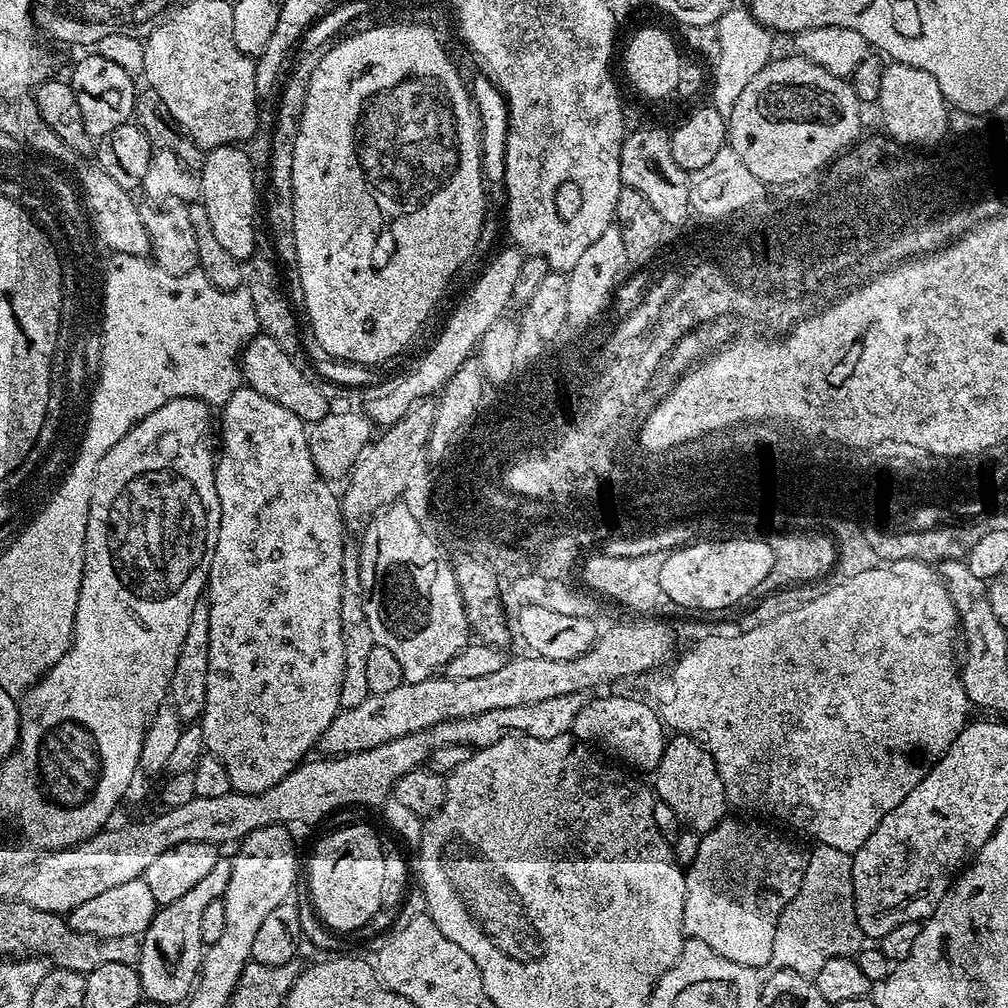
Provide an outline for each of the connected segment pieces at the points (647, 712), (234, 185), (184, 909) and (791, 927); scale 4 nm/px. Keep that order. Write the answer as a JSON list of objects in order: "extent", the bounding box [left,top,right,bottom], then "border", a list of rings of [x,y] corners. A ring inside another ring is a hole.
[{"extent":[571,696,666,773],"border":[[[600,696],[597,700],[589,699],[578,710],[572,723],[571,735],[601,753],[609,752],[610,755],[617,756],[621,760],[617,761],[629,769],[641,768],[648,773],[658,766],[666,743],[664,722],[656,713],[655,707],[648,702],[643,704],[632,696]]]},{"extent":[199,144,258,262],"border":[[[235,144],[207,149],[204,157],[204,168],[199,172],[200,200],[210,216],[211,227],[215,237],[227,253],[241,262],[248,262],[257,255],[256,249],[256,204],[258,208],[258,189],[254,186],[254,170],[251,168],[251,158],[243,147]]]},{"extent":[134,858,231,1005],"border":[[[222,858],[218,862],[214,862],[212,869],[188,893],[182,894],[182,898],[157,907],[150,926],[139,937],[140,957],[134,966],[140,979],[140,991],[145,1001],[153,1000],[156,1004],[183,1005],[191,996],[192,989],[195,988],[200,975],[200,964],[204,960],[206,951],[206,946],[202,942],[202,914],[206,911],[206,906],[210,906],[210,902],[223,897],[226,886],[230,882],[231,869],[231,859]]]},{"extent":[768,844,862,978],"border":[[[816,844],[813,852],[807,853],[808,861],[806,862],[806,874],[802,874],[802,886],[798,886],[798,894],[794,894],[794,898],[786,906],[786,910],[782,910],[782,914],[778,918],[778,930],[774,930],[774,950],[770,954],[770,962],[768,968],[779,970],[785,968],[791,972],[797,972],[809,978],[815,977],[818,970],[822,970],[822,966],[826,966],[826,962],[830,962],[830,958],[838,958],[839,956],[857,955],[856,951],[860,948],[860,940],[862,941],[862,933],[858,926],[858,918],[854,910],[854,882],[852,881],[852,856],[842,850],[834,850],[834,846],[826,846],[825,844]]]}]

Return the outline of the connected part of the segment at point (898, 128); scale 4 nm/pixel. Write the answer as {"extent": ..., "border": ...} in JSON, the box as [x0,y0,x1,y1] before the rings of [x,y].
{"extent":[881,62,950,150],"border":[[[895,62],[889,63],[884,73],[884,110],[881,114],[883,131],[889,137],[906,140],[920,150],[939,145],[944,140],[943,136],[948,136],[950,132],[950,105],[945,100],[942,86],[938,86],[934,74],[926,74],[926,70]]]}

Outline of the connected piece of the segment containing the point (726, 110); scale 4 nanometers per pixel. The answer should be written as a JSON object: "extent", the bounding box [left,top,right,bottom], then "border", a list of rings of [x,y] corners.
{"extent":[710,6,773,118],"border":[[[733,6],[722,14],[722,18],[716,20],[715,26],[718,30],[719,51],[718,56],[714,59],[716,73],[711,73],[710,88],[712,84],[711,107],[717,108],[725,118],[730,114],[734,102],[738,102],[738,94],[746,90],[746,85],[752,81],[754,74],[762,70],[768,61],[773,59],[772,52],[773,33],[769,29],[763,28],[747,8],[743,6]]]}

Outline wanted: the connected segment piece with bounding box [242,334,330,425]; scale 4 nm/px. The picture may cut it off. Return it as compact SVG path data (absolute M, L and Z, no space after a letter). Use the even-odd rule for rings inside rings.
M257 334L244 346L242 380L247 387L258 390L258 394L286 406L290 414L298 414L300 420L313 425L326 418L330 413L330 406L323 390L315 388L308 381L307 374L296 363L293 356L286 354L286 350L282 350L282 346L274 342L274 338L270 338L267 334Z

